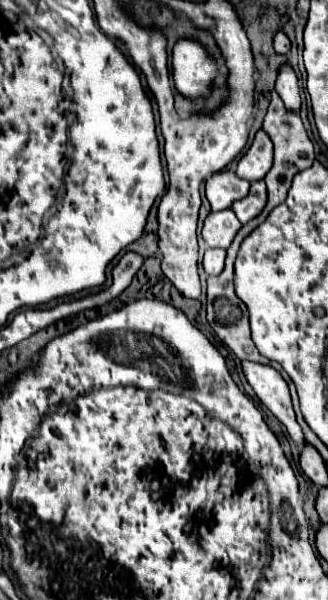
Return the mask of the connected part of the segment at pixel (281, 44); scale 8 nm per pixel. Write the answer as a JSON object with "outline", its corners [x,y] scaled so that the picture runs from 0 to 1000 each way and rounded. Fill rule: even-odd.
{"outline":[[[860,48],[835,58],[835,82],[841,82],[841,88],[860,88],[860,92],[872,92],[884,85],[884,65]]]}

